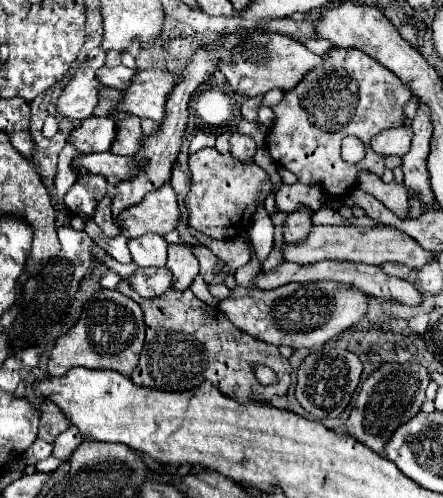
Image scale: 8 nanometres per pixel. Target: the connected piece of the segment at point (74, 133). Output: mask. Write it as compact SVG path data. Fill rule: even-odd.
M91 116L89 120L83 120L71 130L67 142L71 142L81 154L107 152L113 144L113 136L115 136L115 124L111 118Z

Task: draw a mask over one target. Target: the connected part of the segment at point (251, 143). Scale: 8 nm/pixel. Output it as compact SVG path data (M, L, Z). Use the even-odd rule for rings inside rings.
M239 132L231 134L231 138L229 138L229 152L235 158L239 158L243 162L253 160L255 150L257 150L257 144L255 144L255 140L251 136L245 136L245 134L239 134Z

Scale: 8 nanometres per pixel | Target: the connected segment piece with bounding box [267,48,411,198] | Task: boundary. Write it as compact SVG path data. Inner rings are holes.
M331 48L323 54L323 60L321 68L313 68L293 92L287 92L279 104L271 106L275 122L267 136L267 148L273 160L291 170L299 182L317 182L327 194L341 198L357 184L361 172L383 176L383 160L371 150L369 142L381 130L403 124L403 106L411 98L411 92L389 68L357 48ZM311 90L321 90L321 104L311 100ZM327 98L329 104L325 104ZM345 136L357 136L365 144L365 158L361 162L349 164L341 158L341 140Z

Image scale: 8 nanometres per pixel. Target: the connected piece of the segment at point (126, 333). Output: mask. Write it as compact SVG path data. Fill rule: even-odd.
M99 290L97 294L93 294L91 300L85 302L75 326L57 338L49 354L47 376L63 376L75 366L95 370L117 370L123 376L129 376L139 362L143 342L145 324L139 304L123 296L119 290Z

